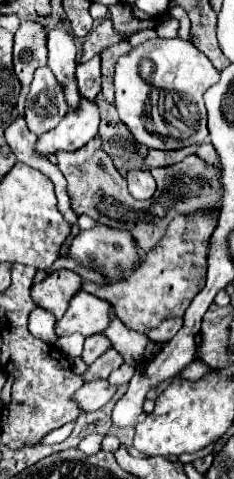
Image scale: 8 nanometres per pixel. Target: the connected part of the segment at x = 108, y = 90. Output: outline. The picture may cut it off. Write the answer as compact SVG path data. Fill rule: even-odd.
M127 41L119 43L119 45L113 45L113 47L107 47L103 53L101 53L101 59L103 59L103 97L107 97L107 101L115 101L115 91L113 91L113 67L117 63L117 59L125 53L131 51L131 45Z

